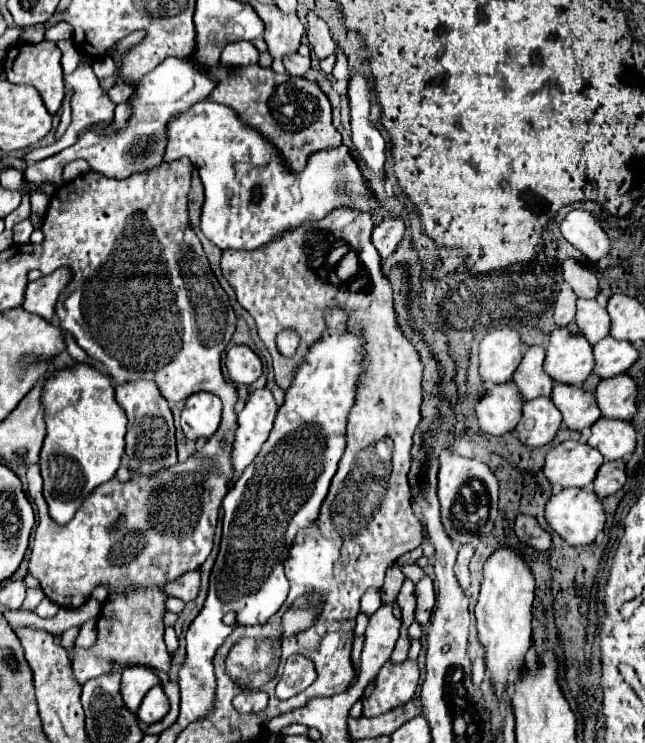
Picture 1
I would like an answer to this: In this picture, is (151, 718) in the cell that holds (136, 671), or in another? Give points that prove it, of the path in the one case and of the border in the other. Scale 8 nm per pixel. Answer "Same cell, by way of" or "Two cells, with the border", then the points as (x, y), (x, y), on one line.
Two cells, with the border (138, 715), (139, 706), (145, 694), (153, 686), (159, 685)

